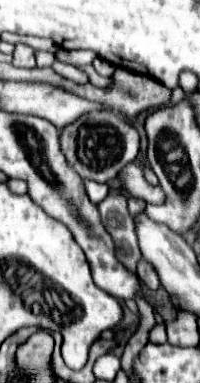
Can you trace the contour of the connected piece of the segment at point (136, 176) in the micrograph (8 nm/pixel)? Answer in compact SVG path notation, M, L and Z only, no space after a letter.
M130 163L126 165L126 169L120 171L120 177L124 181L124 187L126 187L126 193L132 195L132 197L140 197L144 199L146 203L154 203L154 205L162 205L166 195L162 191L162 187L154 187L146 181L142 169L136 165L136 163Z

